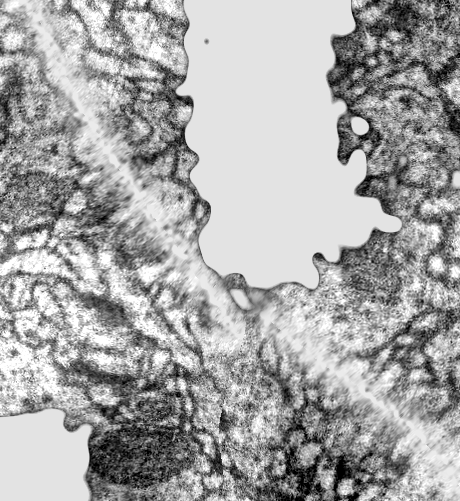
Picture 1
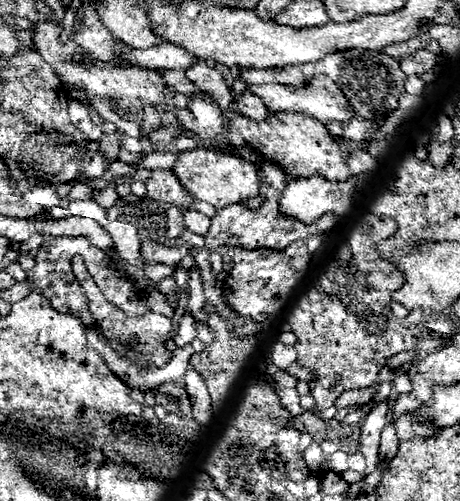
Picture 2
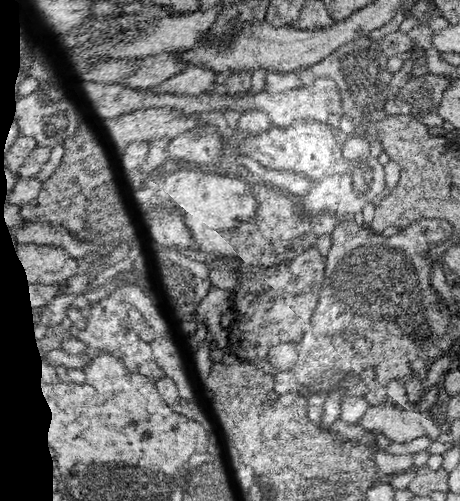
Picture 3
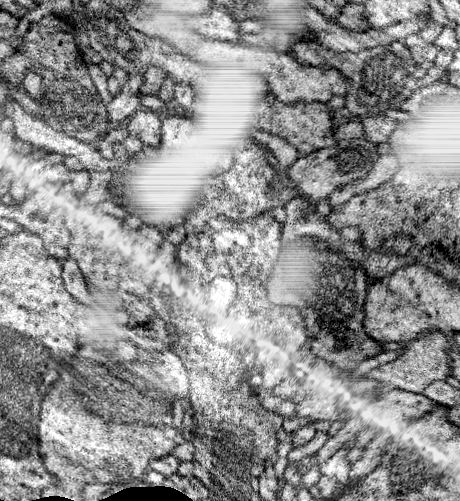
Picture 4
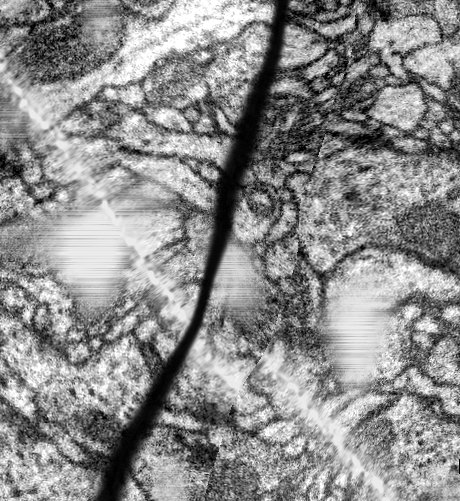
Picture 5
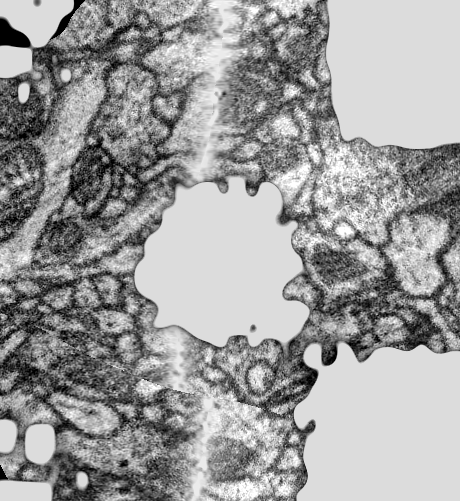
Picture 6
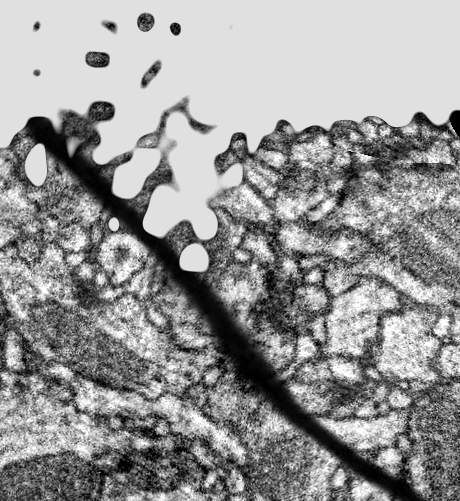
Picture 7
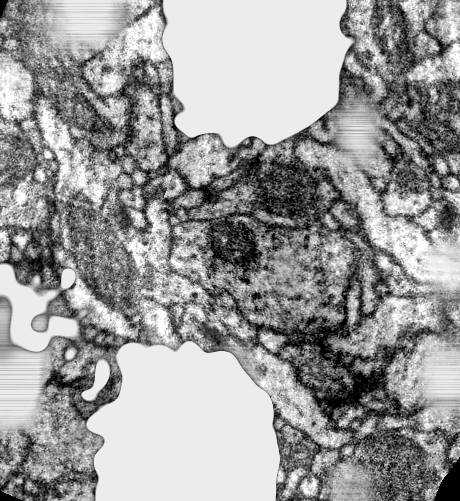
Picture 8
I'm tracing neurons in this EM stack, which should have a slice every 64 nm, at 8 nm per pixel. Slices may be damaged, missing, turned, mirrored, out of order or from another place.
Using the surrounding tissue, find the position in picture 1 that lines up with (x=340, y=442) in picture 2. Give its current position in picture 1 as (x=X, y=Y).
(x=351, y=441)

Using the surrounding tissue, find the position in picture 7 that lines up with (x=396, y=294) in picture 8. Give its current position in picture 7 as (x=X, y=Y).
(x=331, y=292)

